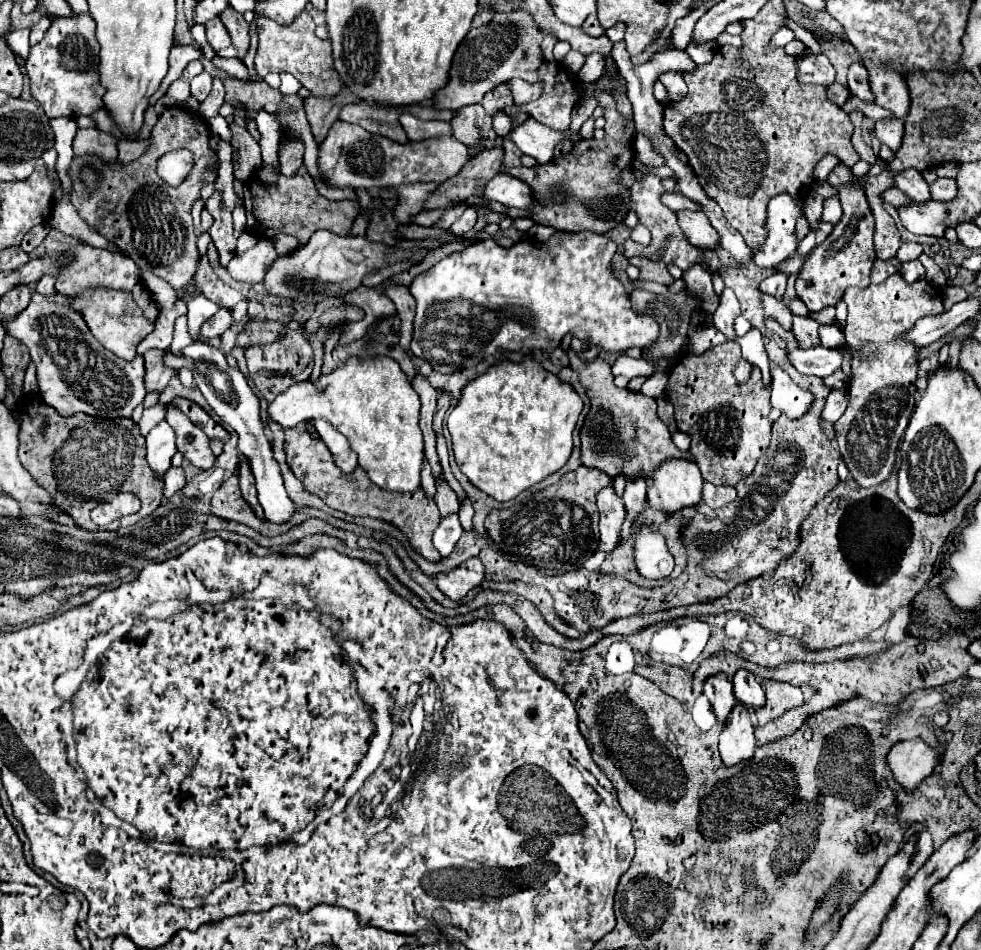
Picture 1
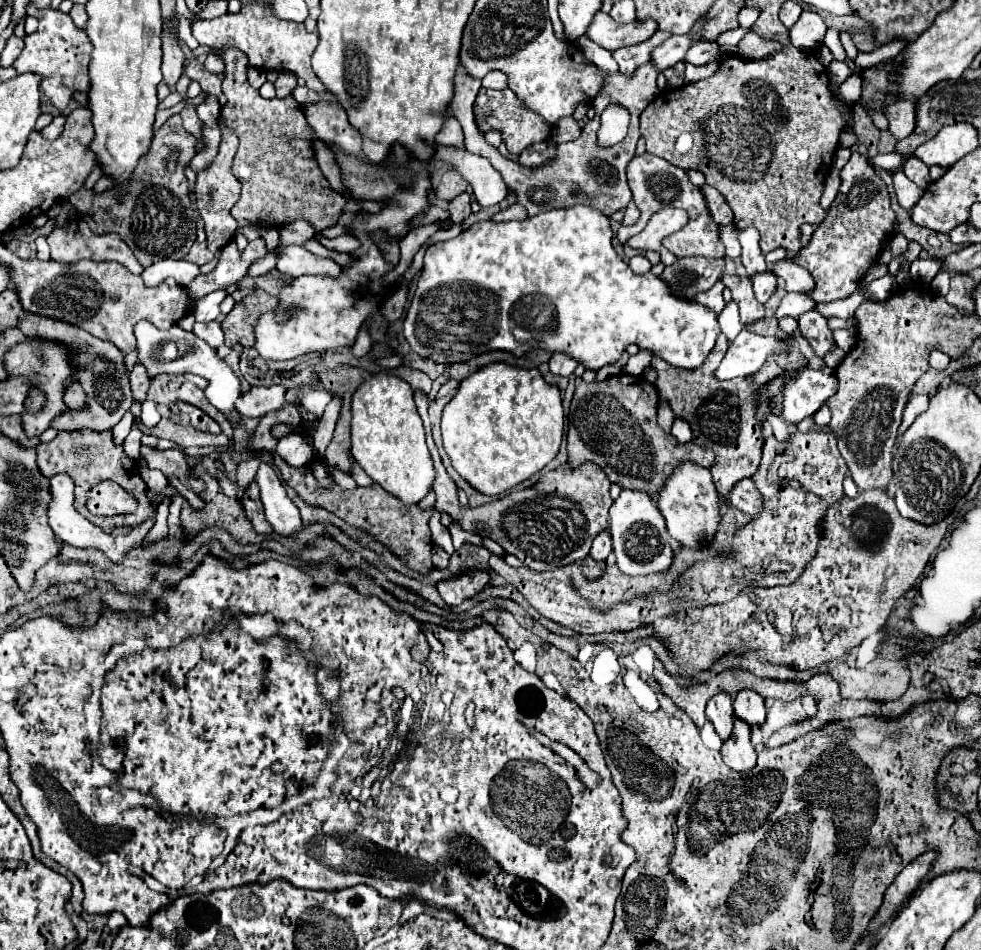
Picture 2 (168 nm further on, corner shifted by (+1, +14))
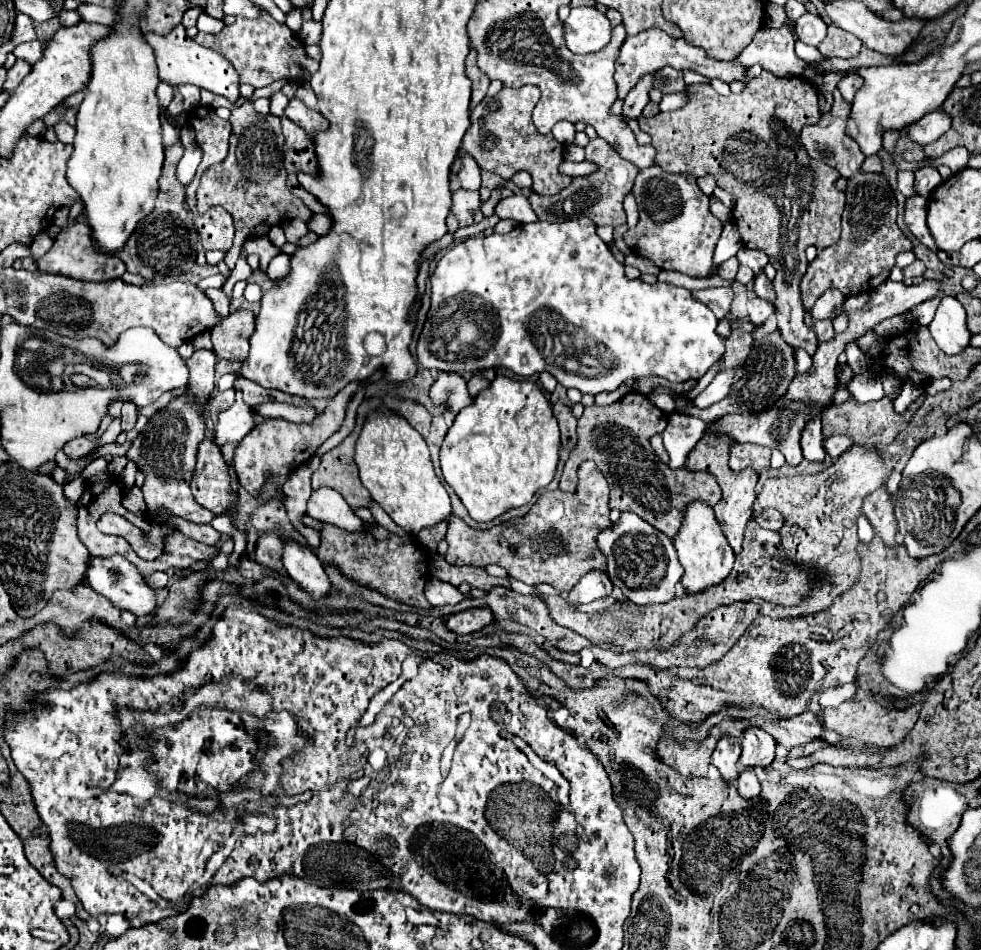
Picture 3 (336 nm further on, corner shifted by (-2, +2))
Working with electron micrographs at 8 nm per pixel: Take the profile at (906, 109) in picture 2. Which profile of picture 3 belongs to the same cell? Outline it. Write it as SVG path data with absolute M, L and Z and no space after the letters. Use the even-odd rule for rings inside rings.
M937 110L937 112L925 114L913 126L909 126L909 136L917 144L927 146L927 144L935 142L937 138L941 138L941 134L945 134L949 130L949 126L951 126L951 116L945 110Z

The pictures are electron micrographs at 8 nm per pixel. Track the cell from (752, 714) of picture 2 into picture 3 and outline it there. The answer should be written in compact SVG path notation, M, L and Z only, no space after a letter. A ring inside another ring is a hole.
M749 728L743 734L743 754L741 764L745 768L757 768L757 766L769 766L775 758L775 740L759 728Z

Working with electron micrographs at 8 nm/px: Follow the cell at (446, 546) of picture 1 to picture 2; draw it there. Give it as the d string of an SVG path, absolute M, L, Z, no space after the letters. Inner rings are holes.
M437 545L432 548L432 563L433 566L440 569L447 569L449 566L450 556L441 547Z

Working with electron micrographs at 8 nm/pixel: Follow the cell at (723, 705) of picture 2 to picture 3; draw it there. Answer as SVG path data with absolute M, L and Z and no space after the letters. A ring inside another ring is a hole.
M737 738L719 740L711 756L711 762L719 770L725 784L733 784L737 780L737 774L741 774L743 768L739 764L739 756L741 756L741 744Z

